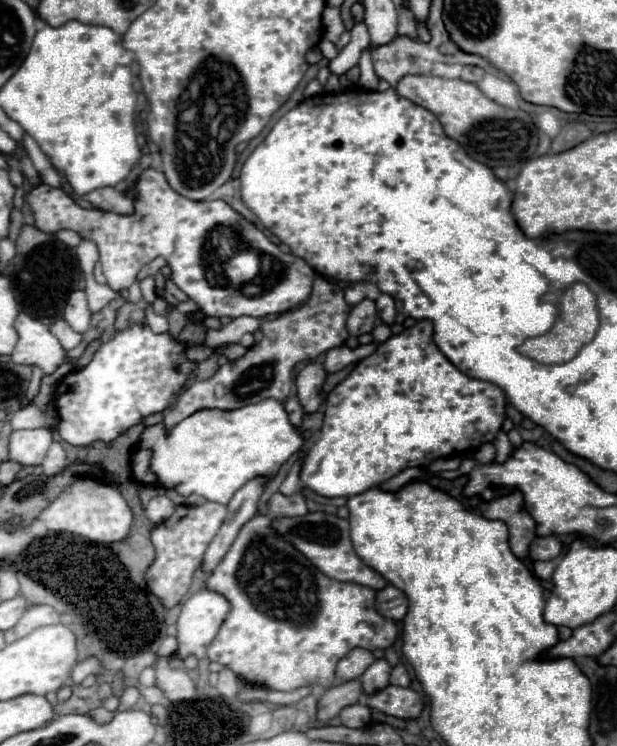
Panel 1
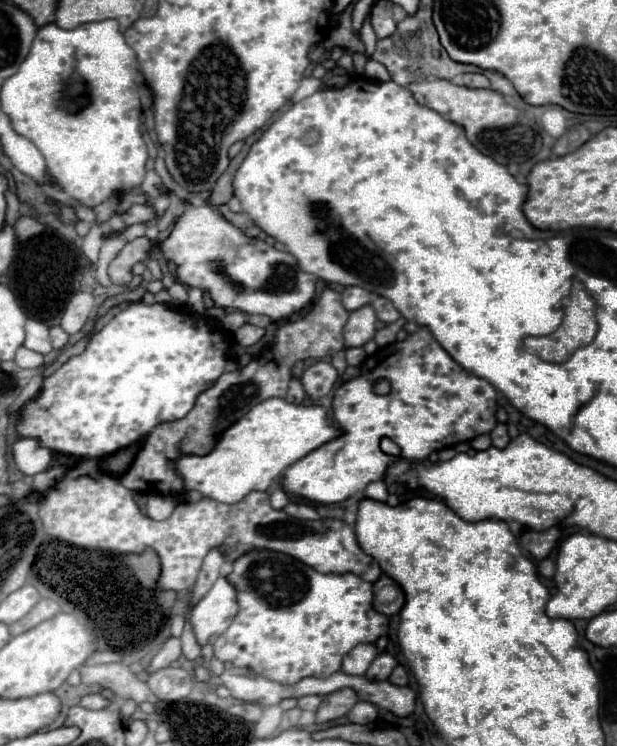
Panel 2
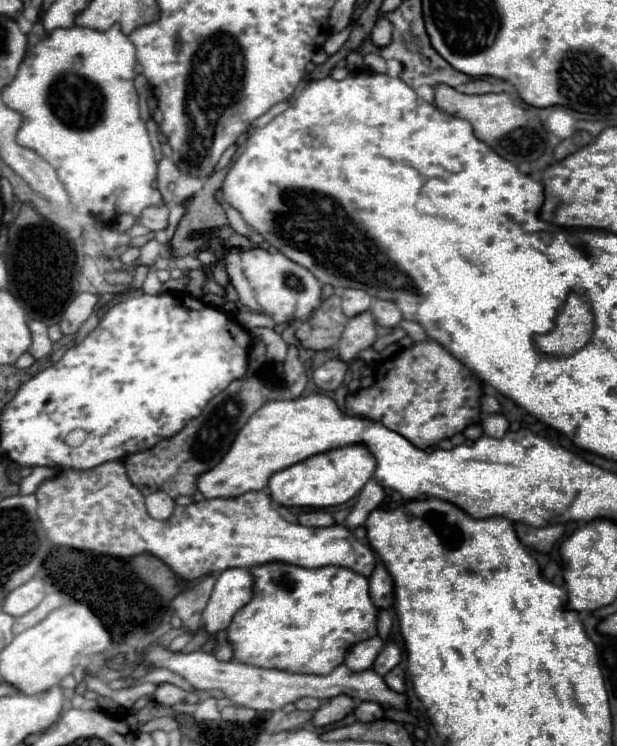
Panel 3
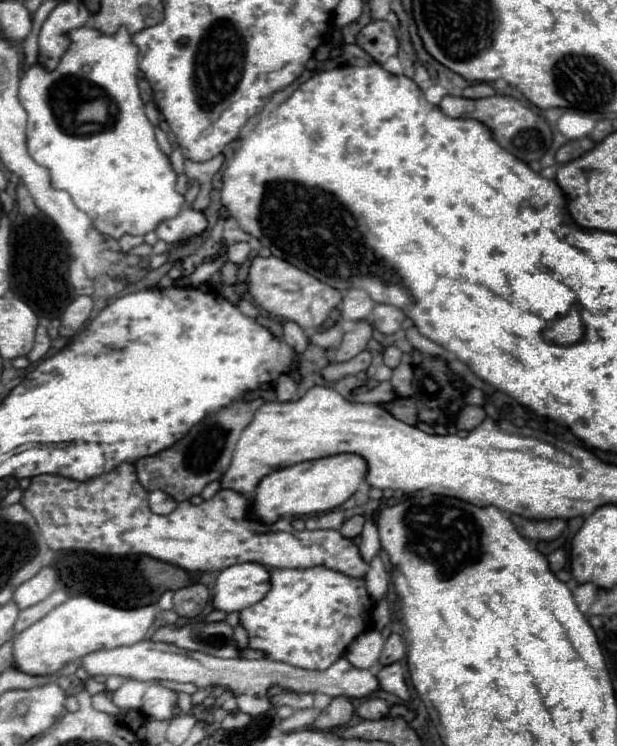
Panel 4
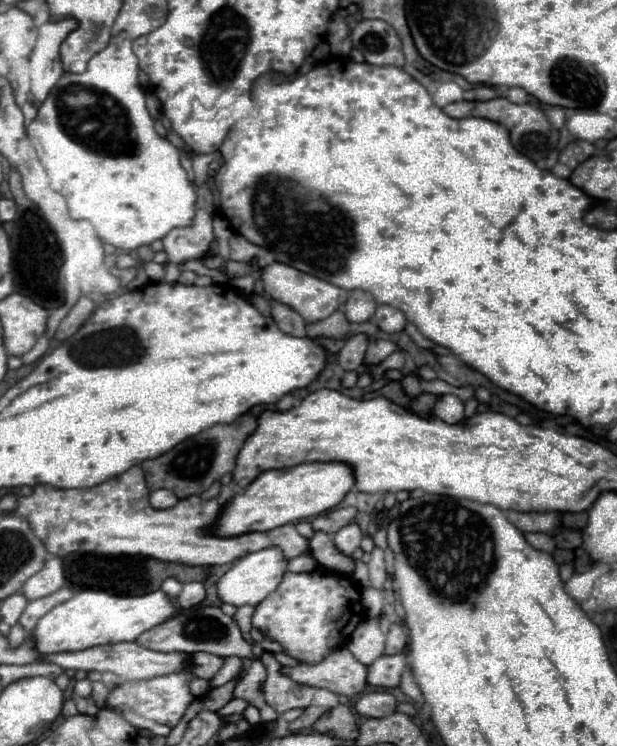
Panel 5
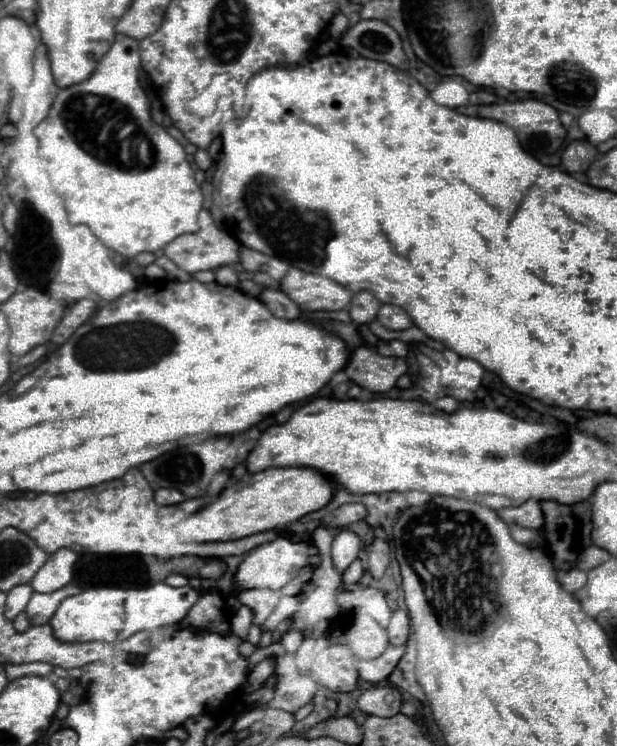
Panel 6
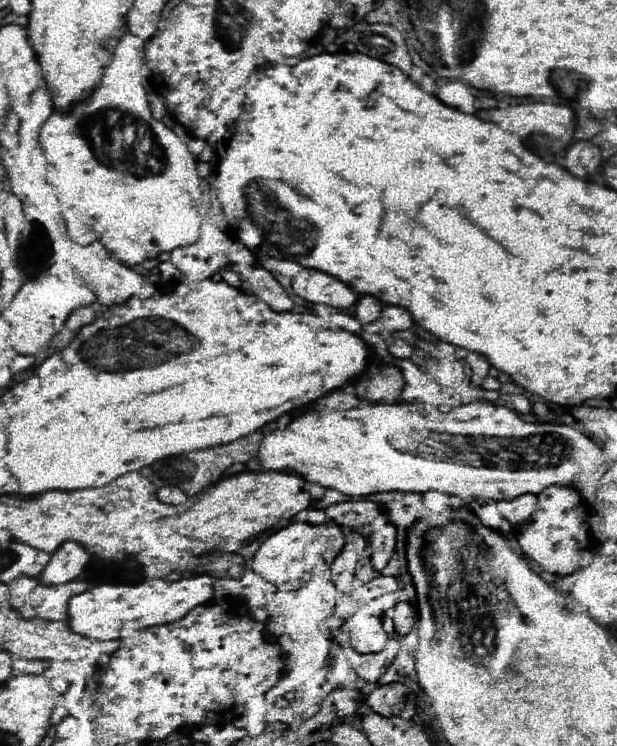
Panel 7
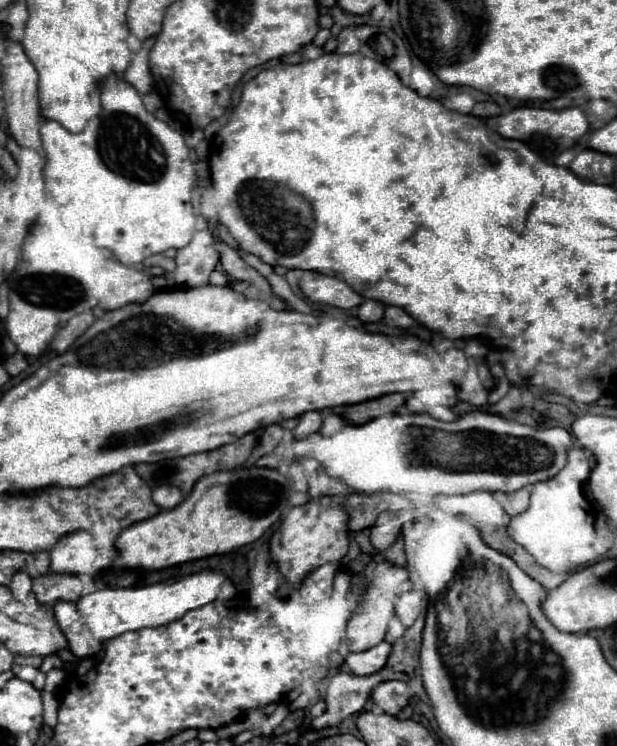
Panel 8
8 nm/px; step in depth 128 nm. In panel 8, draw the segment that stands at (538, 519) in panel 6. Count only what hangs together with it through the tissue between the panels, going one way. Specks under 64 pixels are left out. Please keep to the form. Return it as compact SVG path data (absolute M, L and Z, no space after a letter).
M522 488L518 492L512 494L504 494L504 492L494 492L492 494L496 502L500 502L500 506L506 510L506 514L516 516L520 512L524 512L528 508L528 490Z

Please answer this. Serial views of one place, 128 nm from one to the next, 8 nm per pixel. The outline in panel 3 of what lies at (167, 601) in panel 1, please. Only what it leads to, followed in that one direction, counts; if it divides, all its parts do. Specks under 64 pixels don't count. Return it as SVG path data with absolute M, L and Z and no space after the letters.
M104 462L90 470L60 470L38 490L38 518L52 544L92 550L108 556L136 556L150 552L186 582L226 568L250 568L282 560L302 568L342 566L370 576L376 566L372 548L342 526L310 528L284 520L266 490L246 492L238 498L202 500L176 506L170 520L154 520L144 508L142 492L126 478L122 462Z

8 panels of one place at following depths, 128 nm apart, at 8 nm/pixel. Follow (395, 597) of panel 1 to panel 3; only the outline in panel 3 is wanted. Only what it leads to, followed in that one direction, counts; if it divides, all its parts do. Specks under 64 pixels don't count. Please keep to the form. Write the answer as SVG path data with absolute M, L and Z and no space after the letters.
M378 564L368 580L370 580L370 596L374 606L380 610L390 608L394 602L394 580L384 568L384 564Z

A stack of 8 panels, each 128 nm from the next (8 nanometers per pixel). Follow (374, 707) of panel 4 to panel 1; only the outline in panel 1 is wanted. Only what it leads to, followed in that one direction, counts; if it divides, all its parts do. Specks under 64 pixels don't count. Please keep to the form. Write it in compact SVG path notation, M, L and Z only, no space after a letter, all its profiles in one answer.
M352 704L352 706L346 706L338 714L338 718L348 728L364 728L370 722L370 708L360 706L360 704Z

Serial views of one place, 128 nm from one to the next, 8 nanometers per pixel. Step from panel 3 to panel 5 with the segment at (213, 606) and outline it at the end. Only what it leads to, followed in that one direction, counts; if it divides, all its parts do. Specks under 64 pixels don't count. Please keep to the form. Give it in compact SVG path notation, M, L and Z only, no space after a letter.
M266 548L266 550L260 550L260 552L246 554L218 580L218 584L216 584L218 598L226 604L236 606L236 608L240 608L244 604L256 606L270 592L276 590L276 586L282 580L282 574L286 572L286 564L288 564L288 560L282 556L282 552L278 548Z

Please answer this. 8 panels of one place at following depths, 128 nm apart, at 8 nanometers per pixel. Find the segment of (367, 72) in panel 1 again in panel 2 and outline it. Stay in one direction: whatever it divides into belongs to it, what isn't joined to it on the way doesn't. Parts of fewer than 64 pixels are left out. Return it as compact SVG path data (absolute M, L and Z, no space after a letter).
M370 16L366 18L366 22L364 22L364 28L362 28L362 32L360 32L360 40L364 42L364 46L366 46L366 58L370 58L372 54L374 54L374 48L376 48L376 42L378 42L378 36L374 34L374 30L372 30L372 26L370 26Z

